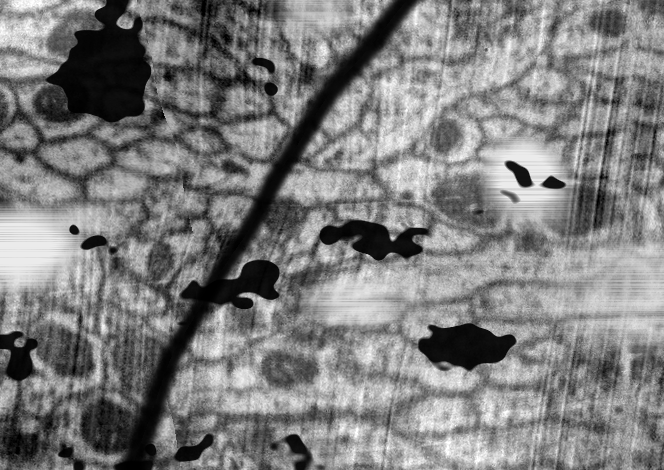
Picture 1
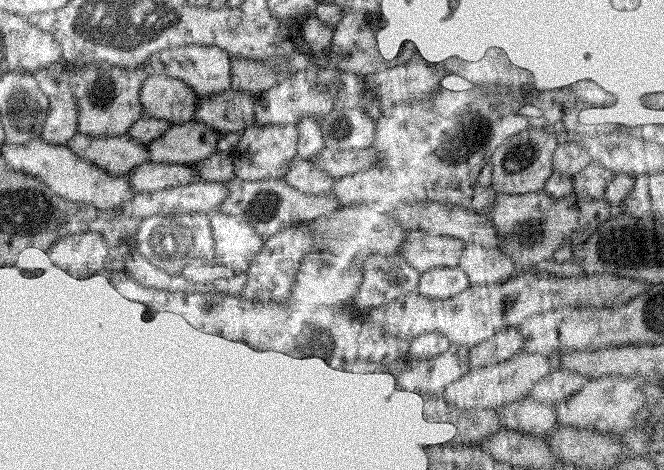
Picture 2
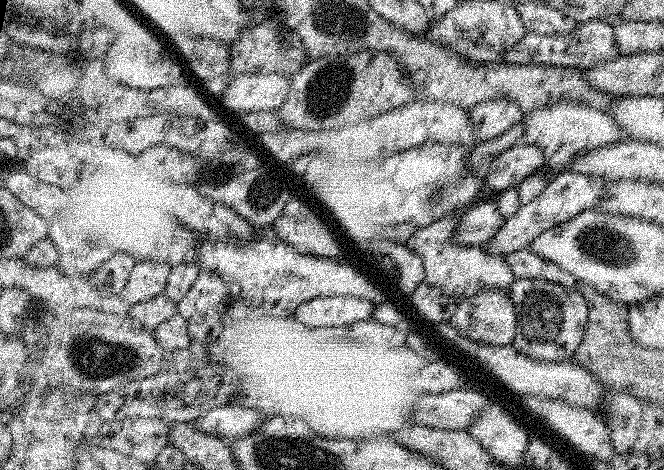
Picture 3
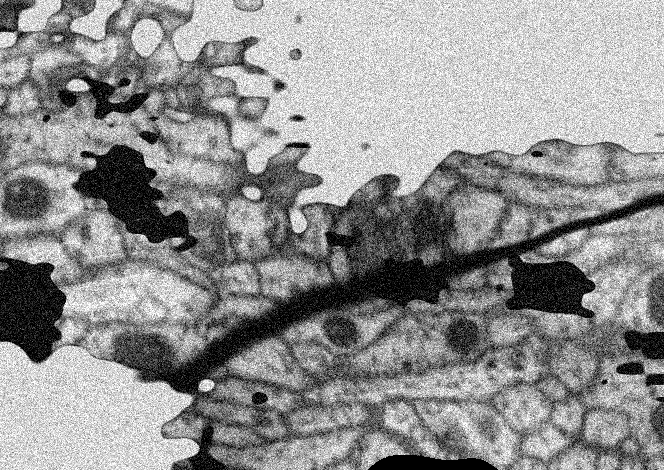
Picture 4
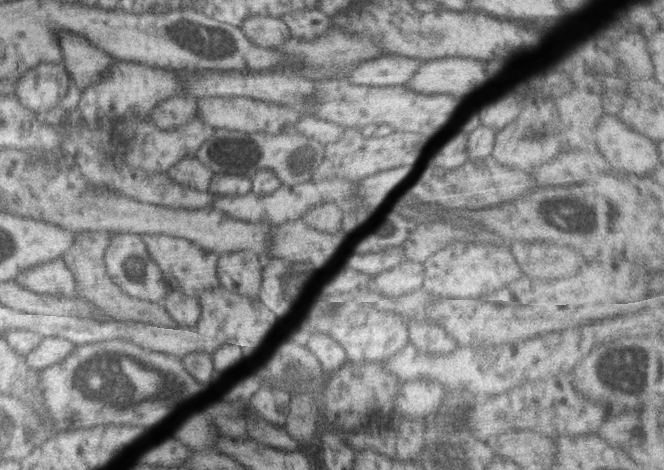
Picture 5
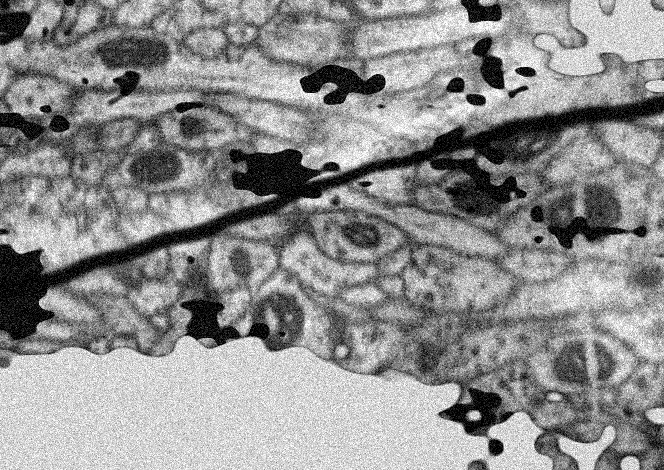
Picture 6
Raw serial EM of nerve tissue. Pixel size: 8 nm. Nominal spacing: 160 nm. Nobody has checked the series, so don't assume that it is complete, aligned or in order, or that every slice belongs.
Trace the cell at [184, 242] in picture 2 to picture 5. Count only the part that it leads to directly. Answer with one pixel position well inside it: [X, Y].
[128, 264]

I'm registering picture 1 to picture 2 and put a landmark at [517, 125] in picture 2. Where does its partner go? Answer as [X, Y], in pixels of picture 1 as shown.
[453, 97]

